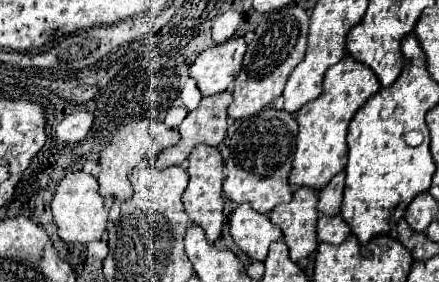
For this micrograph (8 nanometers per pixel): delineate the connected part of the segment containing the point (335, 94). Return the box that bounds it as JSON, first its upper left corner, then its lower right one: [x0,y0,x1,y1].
[289,55,381,191]

